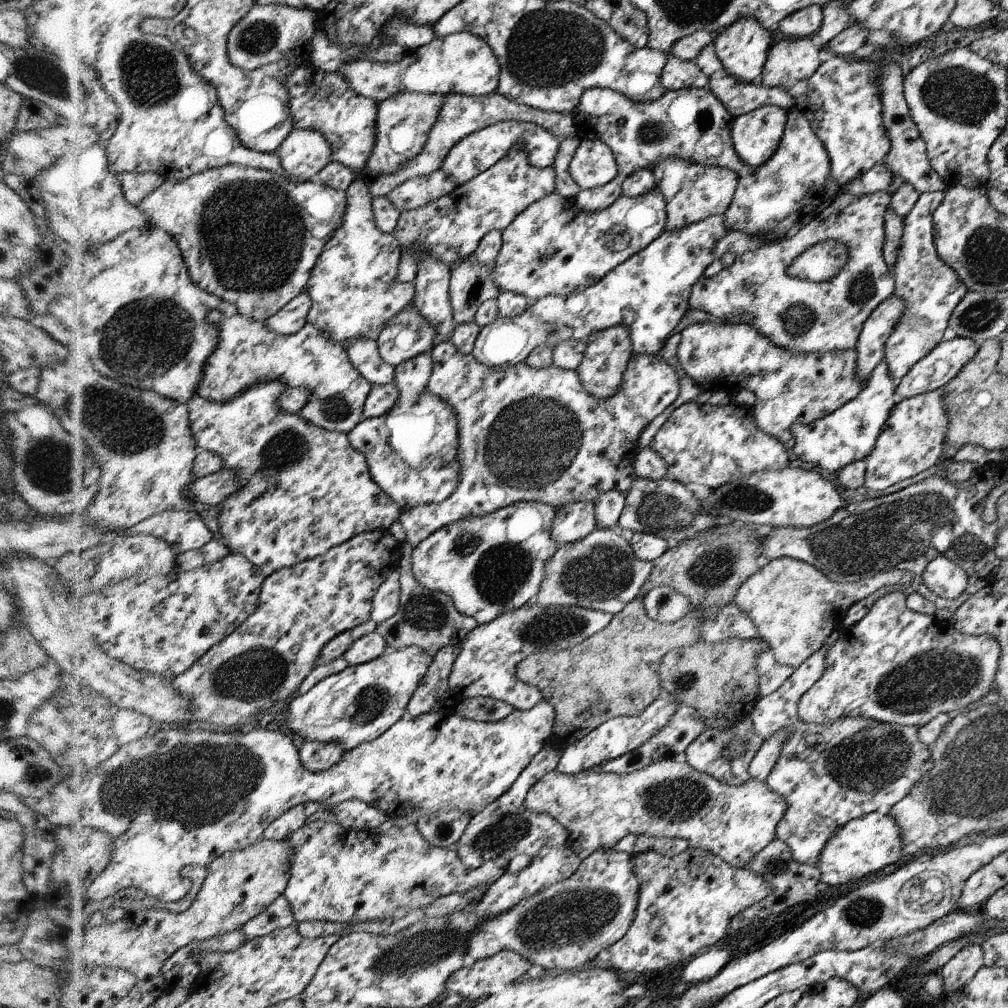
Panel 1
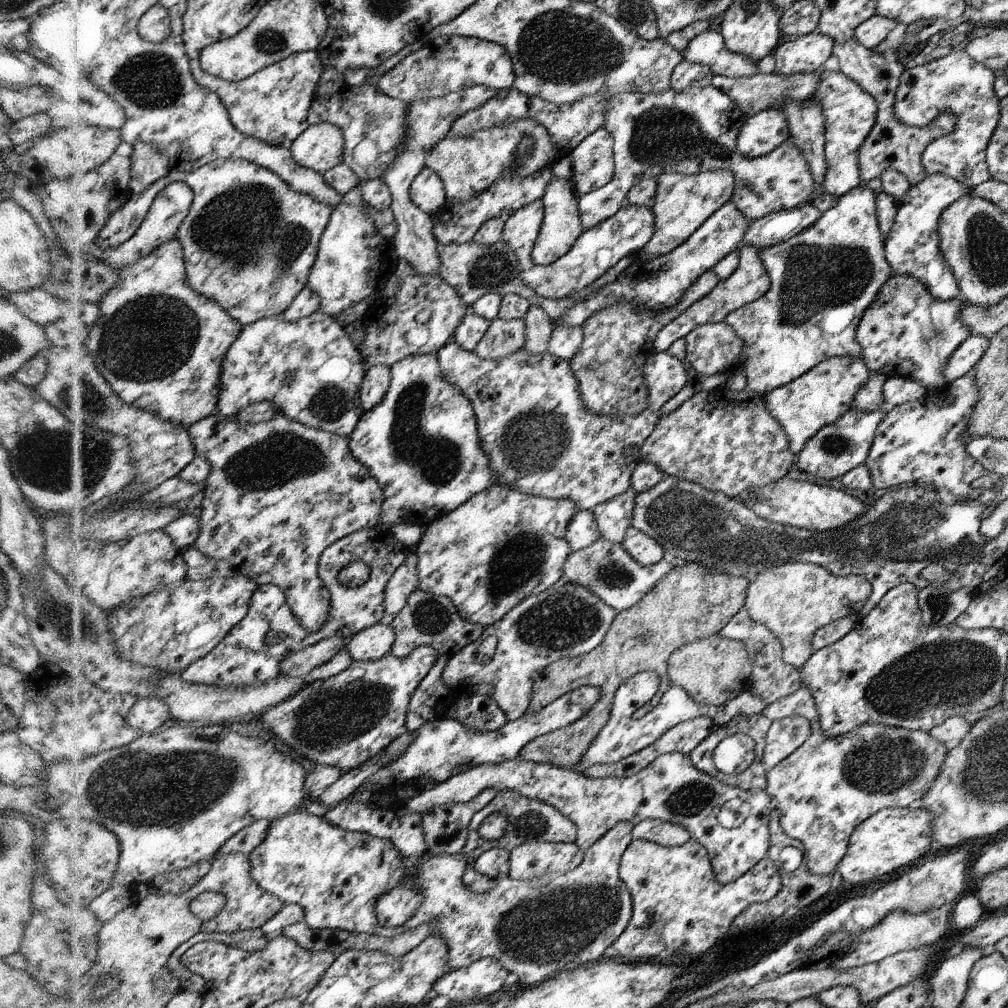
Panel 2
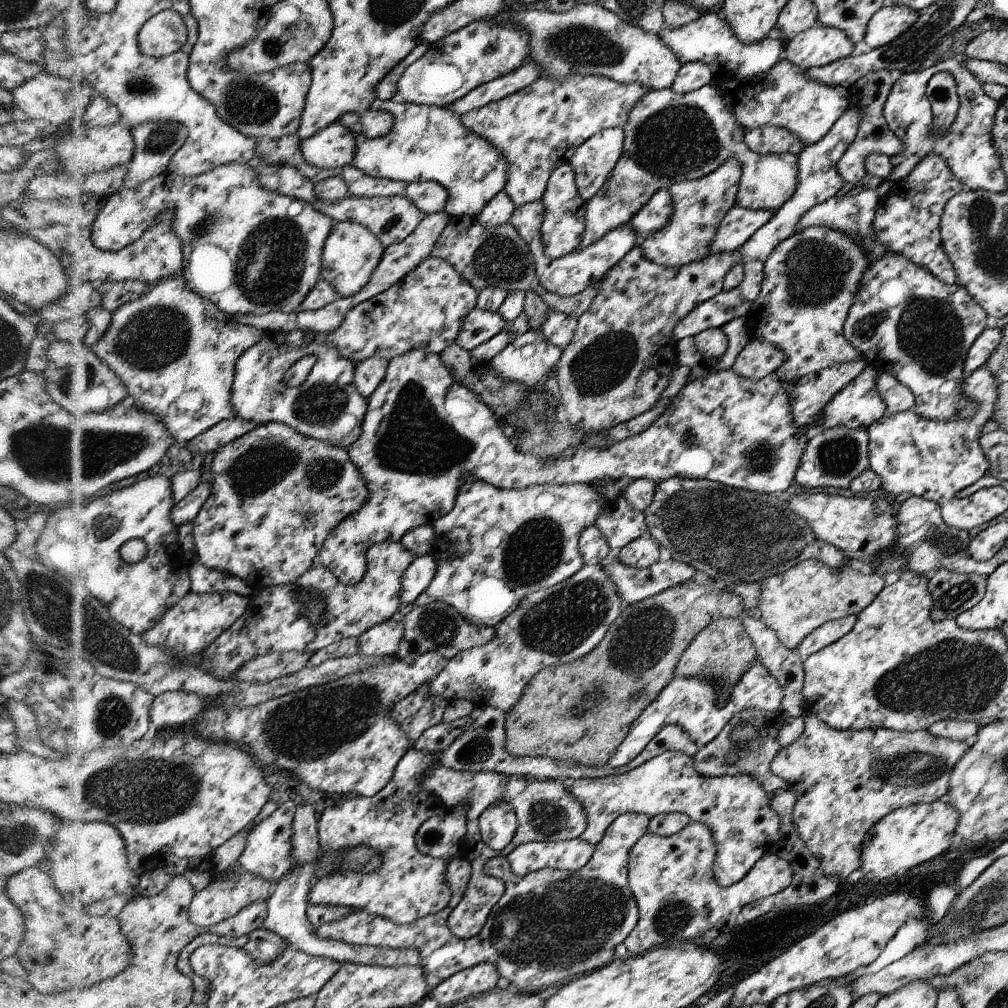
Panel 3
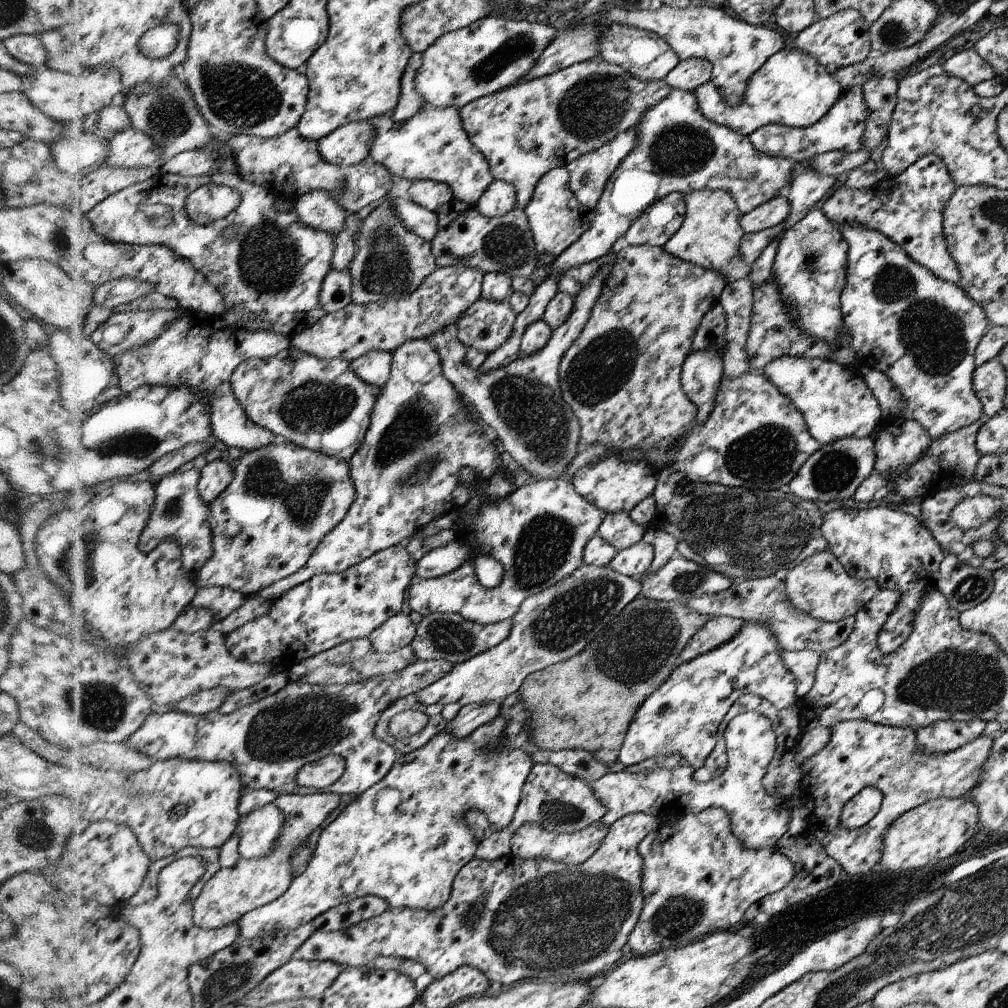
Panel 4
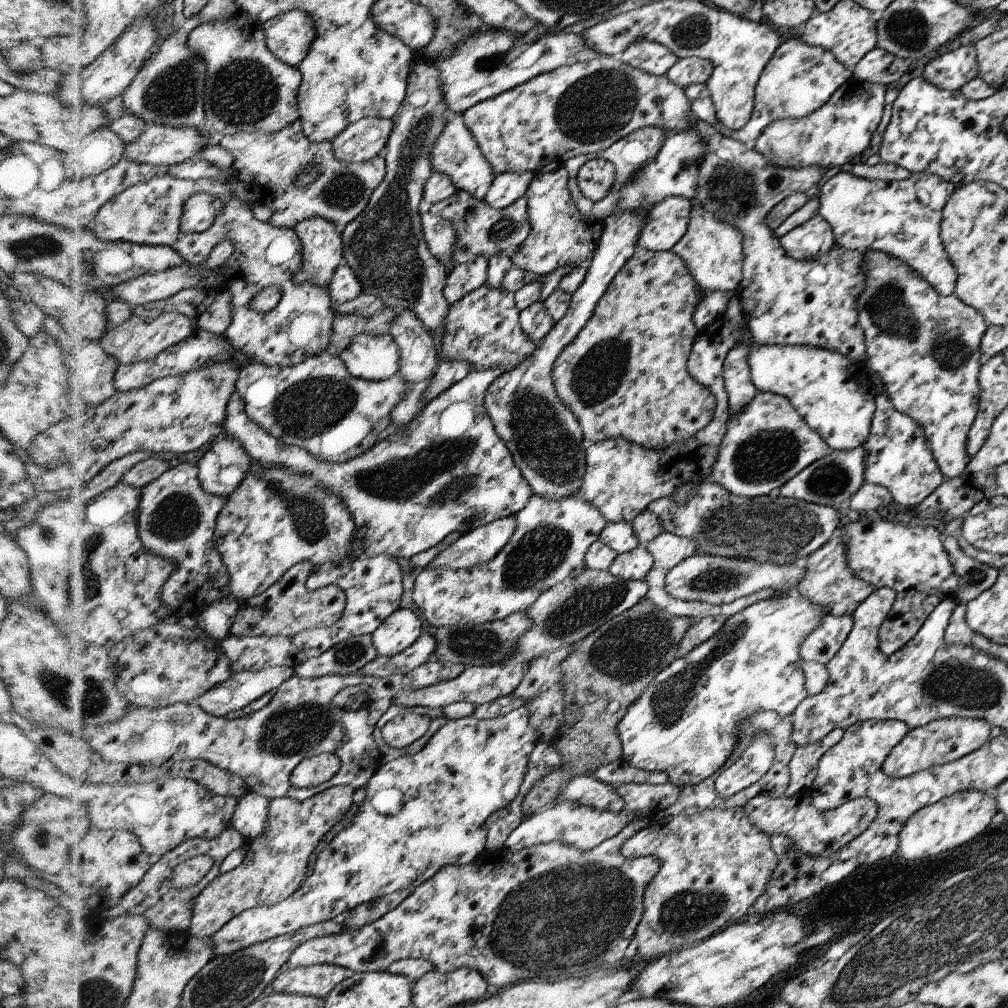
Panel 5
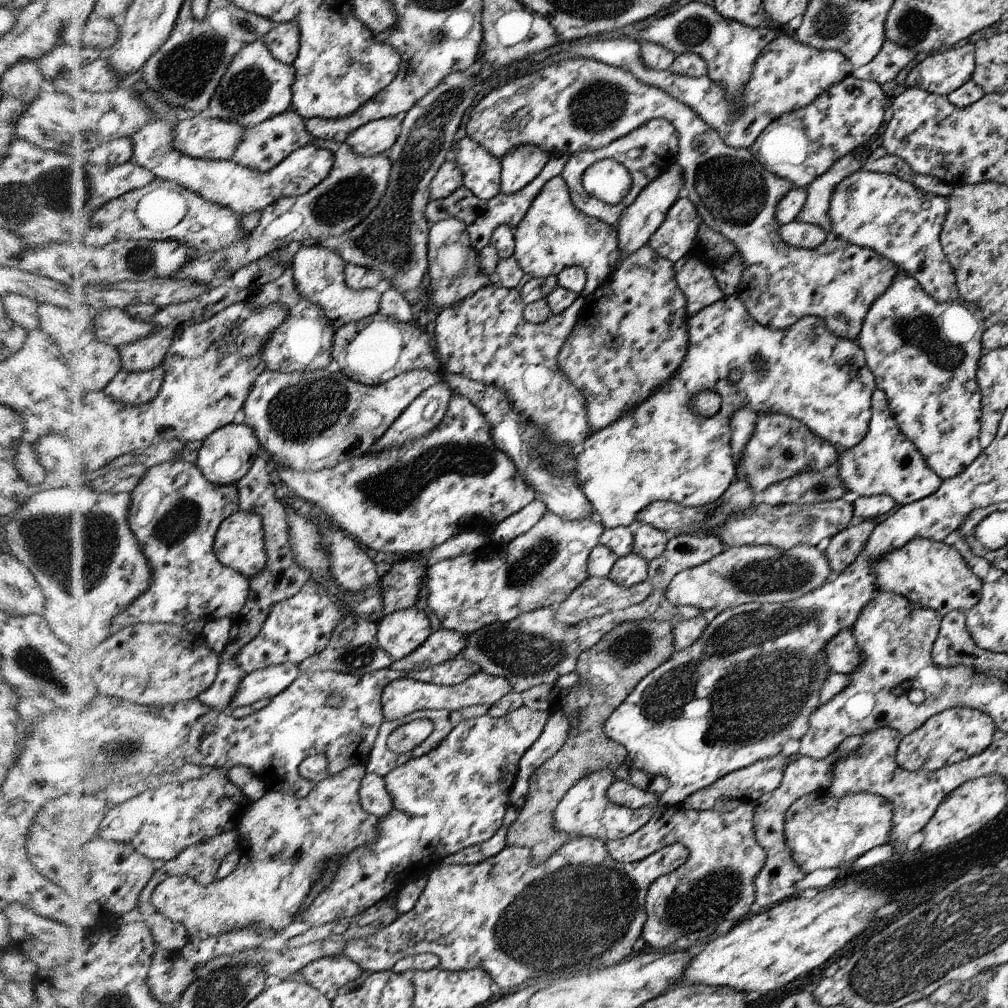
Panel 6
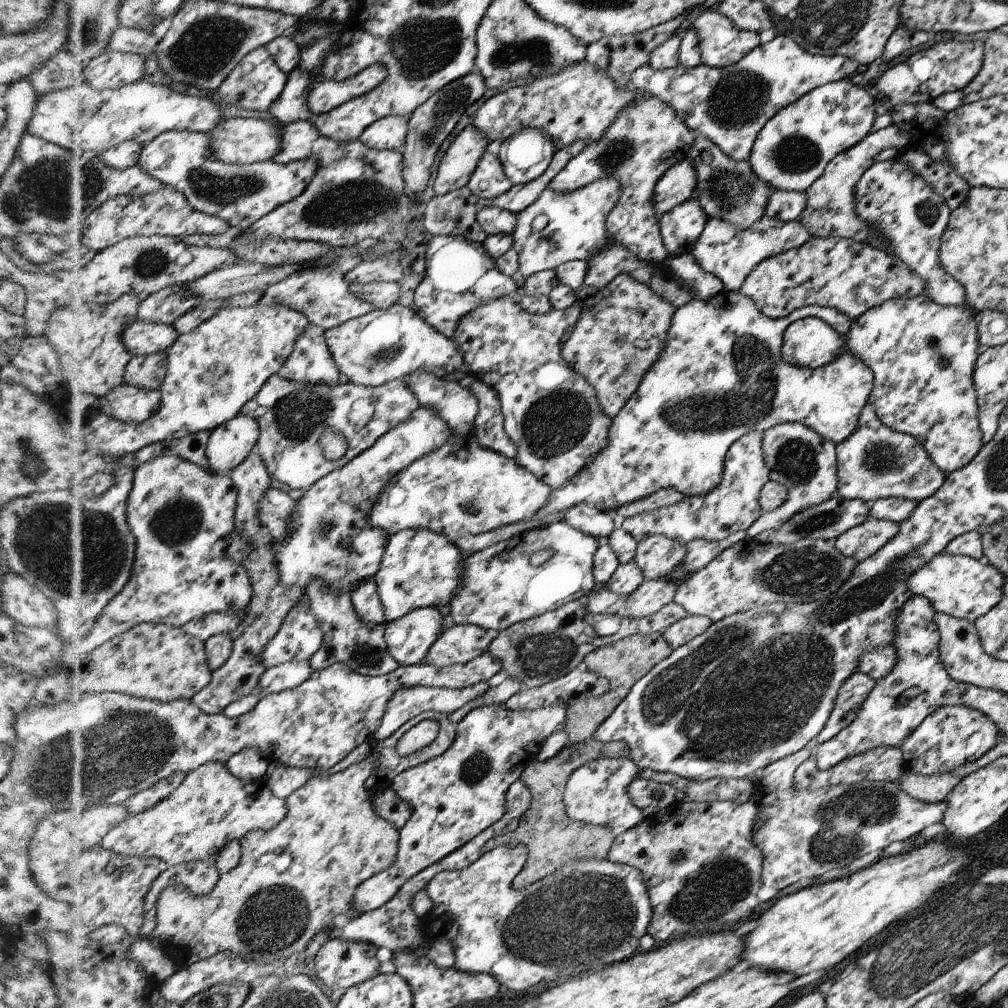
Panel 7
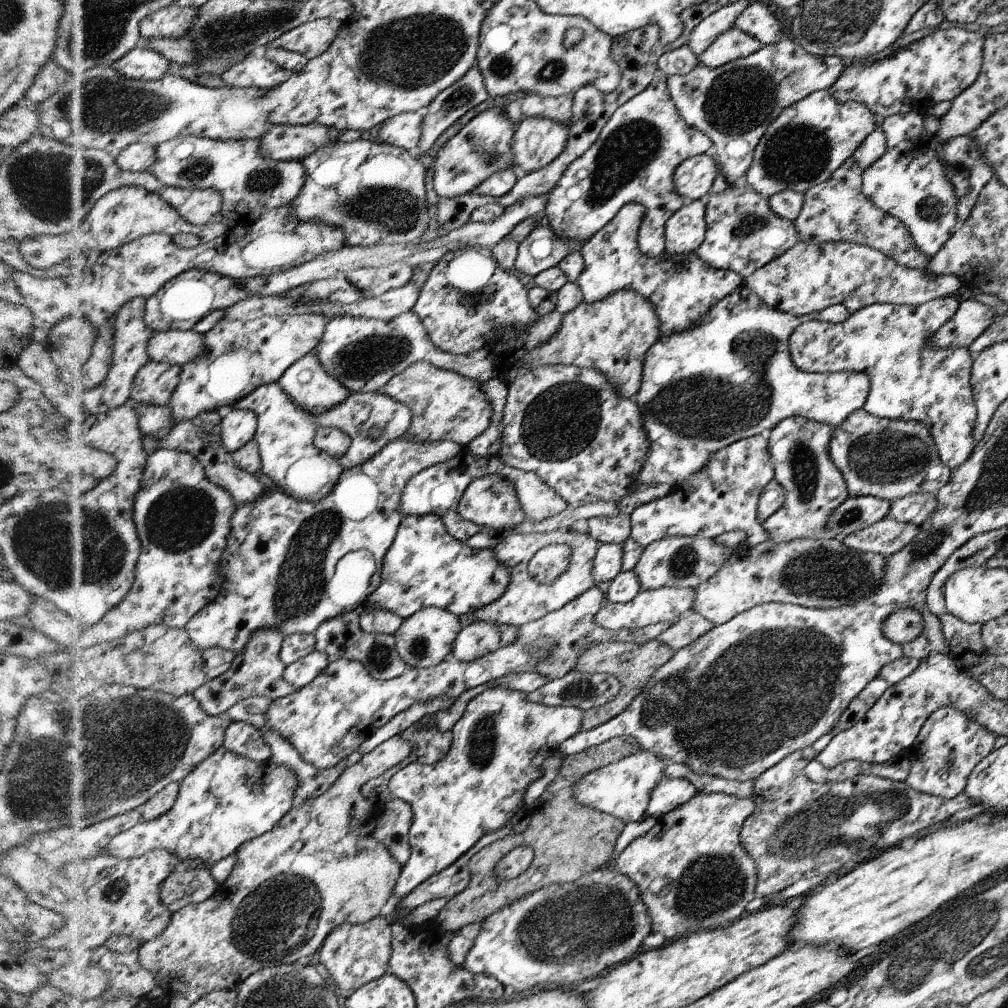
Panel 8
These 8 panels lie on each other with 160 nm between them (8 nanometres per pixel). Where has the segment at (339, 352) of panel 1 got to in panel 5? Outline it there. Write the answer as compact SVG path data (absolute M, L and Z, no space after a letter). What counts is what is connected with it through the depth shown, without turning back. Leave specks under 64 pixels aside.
M324 353L294 367L272 367L254 362L244 368L237 387L238 394L247 401L248 414L276 438L285 440L289 445L307 448L321 461L345 463L368 452L386 434L390 428L391 412L403 399L407 384L402 373L383 381L353 377L338 355Z

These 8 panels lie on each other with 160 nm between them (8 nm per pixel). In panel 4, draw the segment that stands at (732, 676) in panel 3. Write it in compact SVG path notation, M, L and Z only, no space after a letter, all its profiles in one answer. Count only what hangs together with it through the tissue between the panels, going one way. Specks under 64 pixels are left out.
M732 617L708 619L692 636L682 652L681 661L688 663L700 655L707 654L708 651L714 651L723 646L724 643L734 639L742 631L744 623L742 619Z

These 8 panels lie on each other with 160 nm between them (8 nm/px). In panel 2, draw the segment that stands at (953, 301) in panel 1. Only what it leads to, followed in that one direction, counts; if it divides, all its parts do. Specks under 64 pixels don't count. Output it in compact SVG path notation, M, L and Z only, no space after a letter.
M947 173L927 174L919 183L910 185L898 199L893 223L883 239L885 259L891 266L893 274L915 276L931 289L932 296L938 300L961 296L958 278L943 257L937 228L942 221L944 210L968 192L971 190L967 185L948 176Z

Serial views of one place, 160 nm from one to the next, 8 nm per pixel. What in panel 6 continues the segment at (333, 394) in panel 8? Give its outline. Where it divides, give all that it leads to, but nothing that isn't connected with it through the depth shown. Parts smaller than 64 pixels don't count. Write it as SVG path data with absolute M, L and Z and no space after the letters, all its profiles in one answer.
M285 247L273 253L275 259L288 263L291 267L277 281L268 283L261 294L252 299L252 302L257 307L280 301L291 308L288 320L285 320L265 348L264 360L269 369L283 373L316 372L333 367L331 355L336 328L327 320L323 308L320 308L315 301L308 300L299 291L293 268L295 254L294 247Z

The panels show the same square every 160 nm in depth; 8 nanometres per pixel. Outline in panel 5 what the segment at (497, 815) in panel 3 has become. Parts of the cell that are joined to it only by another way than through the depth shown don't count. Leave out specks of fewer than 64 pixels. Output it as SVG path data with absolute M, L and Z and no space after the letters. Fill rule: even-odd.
M522 705L519 709L493 719L478 720L470 715L449 720L434 733L419 753L382 764L366 784L366 798L359 805L350 825L338 832L328 848L319 854L314 874L288 900L273 907L248 909L211 937L218 956L231 955L276 937L331 921L359 904L393 892L414 890L431 879L442 867L465 865L481 857L487 846L485 822L497 810L508 806L519 794L526 774L526 764L539 741L539 730L531 725L531 710ZM387 788L398 788L404 794L402 809L394 816L383 815L370 804L370 799L376 792Z

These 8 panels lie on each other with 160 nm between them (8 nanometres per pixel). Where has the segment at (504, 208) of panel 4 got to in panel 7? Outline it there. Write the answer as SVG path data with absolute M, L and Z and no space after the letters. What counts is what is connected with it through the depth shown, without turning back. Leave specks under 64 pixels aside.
M524 129L504 139L499 159L514 185L538 178L552 162L557 150L555 142L542 129Z

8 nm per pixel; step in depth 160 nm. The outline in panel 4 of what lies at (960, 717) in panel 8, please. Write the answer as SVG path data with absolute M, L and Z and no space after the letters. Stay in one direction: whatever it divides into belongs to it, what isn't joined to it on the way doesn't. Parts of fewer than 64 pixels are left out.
M945 720L931 724L918 731L917 742L922 753L949 753L980 737L986 721Z

